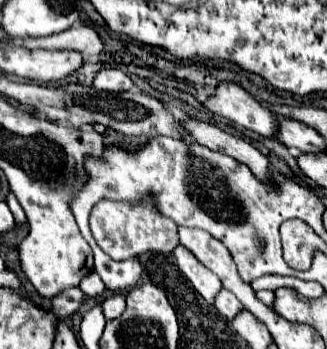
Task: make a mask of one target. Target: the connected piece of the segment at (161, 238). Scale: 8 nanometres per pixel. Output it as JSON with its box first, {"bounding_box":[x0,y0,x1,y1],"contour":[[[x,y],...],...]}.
{"bounding_box":[89,202,179,260],"contour":[[[101,202],[93,208],[91,218],[89,218],[91,234],[97,242],[97,246],[109,254],[113,260],[127,260],[131,256],[141,256],[145,253],[159,253],[169,255],[179,246],[179,236],[177,236],[177,226],[173,220],[161,216],[155,208],[153,202],[145,202],[139,208],[127,206],[127,202]]]}

